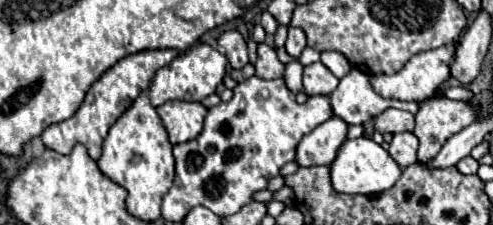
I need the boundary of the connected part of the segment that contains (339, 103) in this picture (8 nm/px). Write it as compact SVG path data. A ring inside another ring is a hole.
M351 69L351 73L345 75L339 81L339 87L331 93L333 117L343 119L347 125L363 125L365 121L377 117L387 107L397 107L397 109L415 113L419 109L419 103L391 101L391 99L379 97L371 89L367 73L359 69Z

